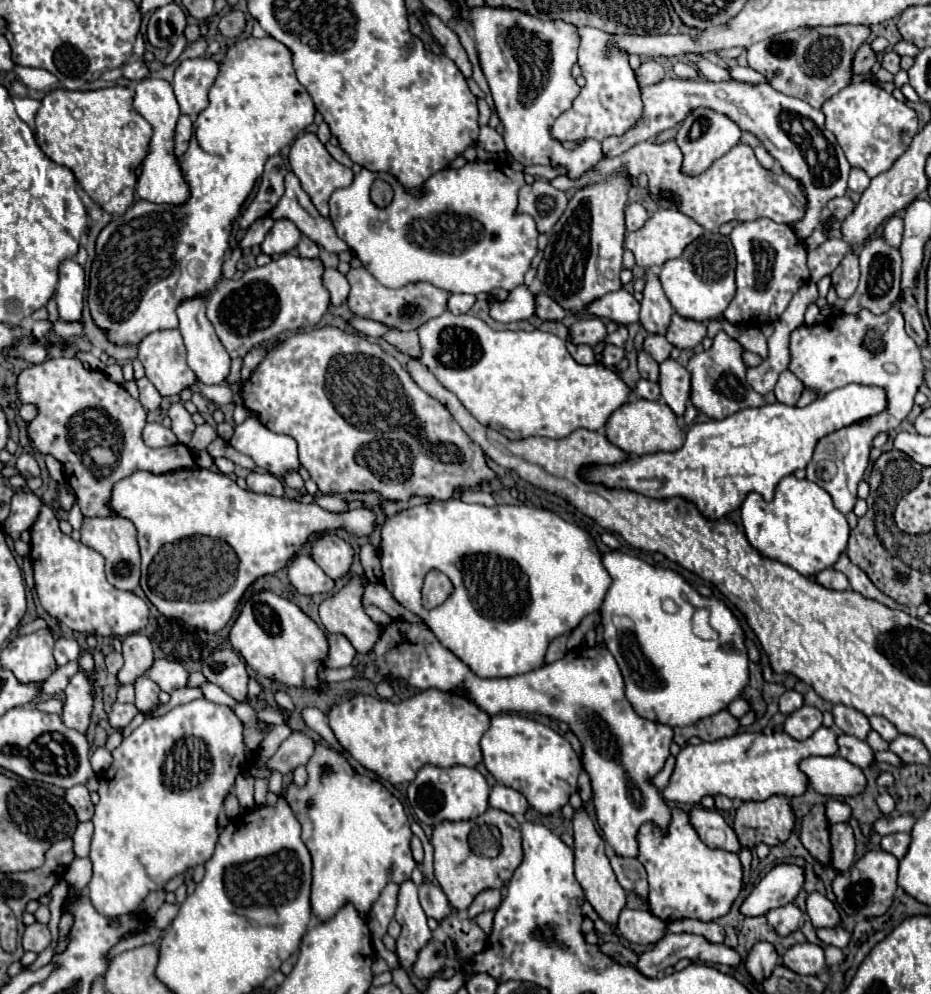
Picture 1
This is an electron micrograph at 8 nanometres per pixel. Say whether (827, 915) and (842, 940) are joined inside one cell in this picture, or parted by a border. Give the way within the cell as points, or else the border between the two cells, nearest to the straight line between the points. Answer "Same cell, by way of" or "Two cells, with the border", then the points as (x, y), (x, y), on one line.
Two cells, with the border (815, 929), (823, 927), (833, 928), (834, 926), (840, 925)

